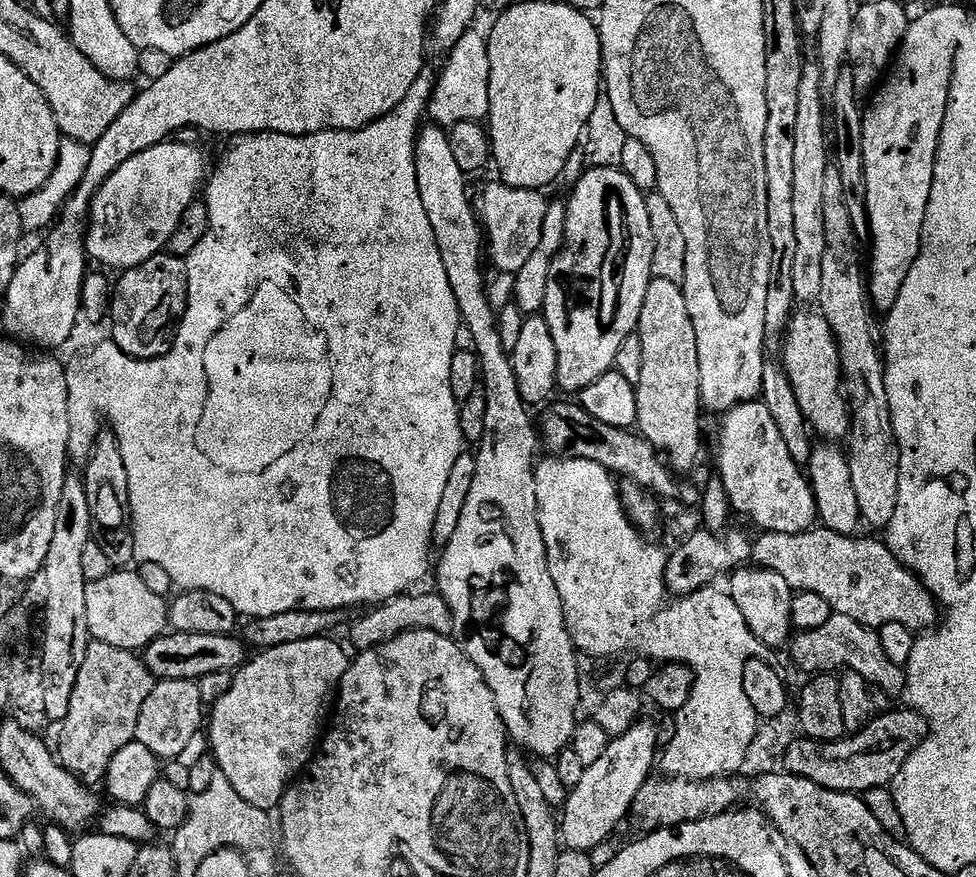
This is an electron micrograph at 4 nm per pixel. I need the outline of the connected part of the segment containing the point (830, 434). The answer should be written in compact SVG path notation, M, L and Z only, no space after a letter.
M800 310L793 315L784 336L782 355L784 369L794 386L794 394L798 394L798 406L802 406L802 414L806 414L813 433L828 442L843 441L852 426L850 405L840 378L840 355L836 339L819 311Z

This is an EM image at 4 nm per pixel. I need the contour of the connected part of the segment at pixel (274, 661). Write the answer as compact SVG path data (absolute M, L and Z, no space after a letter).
M323 636L310 638L306 642L290 642L286 646L266 648L253 655L231 677L232 685L217 698L213 708L211 705L211 755L215 757L219 771L230 778L230 786L234 786L236 793L250 802L250 806L258 806L266 813L279 809L284 792L308 767L308 762L322 739L322 729L325 727L330 705L337 695L340 679L346 674L349 663L350 656L344 653L343 646L335 644L332 638Z

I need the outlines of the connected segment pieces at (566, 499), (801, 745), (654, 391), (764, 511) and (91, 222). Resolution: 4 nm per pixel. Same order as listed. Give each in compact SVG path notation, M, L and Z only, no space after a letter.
M549 455L548 460L541 459L536 466L536 489L538 490L538 518L542 526L542 538L546 542L546 554L548 555L548 565L550 566L550 578L554 578L554 586L558 586L558 594L562 598L564 607L564 621L572 633L572 642L579 651L595 658L601 656L620 656L623 652L628 654L643 654L656 662L671 662L673 664L686 664L694 673L694 683L690 702L686 702L684 711L675 713L676 733L672 736L672 741L668 745L665 743L662 748L662 755L658 760L658 768L665 777L684 776L687 780L717 780L720 776L732 776L739 773L740 767L745 761L746 752L750 747L750 742L754 740L758 717L743 690L743 667L746 662L757 655L758 641L742 610L734 602L734 598L727 591L719 592L719 587L709 586L693 592L691 596L682 596L673 599L669 608L664 608L664 571L668 565L668 556L656 544L647 544L645 537L639 528L629 520L624 512L624 507L620 501L620 490L613 473L607 472L598 462L586 462L582 458L570 458L569 456Z
M911 706L903 707L897 712L881 711L862 731L839 740L797 738L784 755L783 767L793 776L801 776L835 792L863 794L875 787L887 788L902 771L904 763L921 751L923 744L920 743L930 736L926 717Z
M653 279L652 285L646 290L646 302L642 302L638 335L642 338L642 378L635 384L636 401L638 402L636 428L639 435L643 436L645 440L649 440L655 446L656 451L666 457L667 463L677 473L685 474L684 472L690 471L700 460L700 412L702 413L702 405L700 402L700 375L698 374L698 338L694 338L694 322L690 322L690 310L686 310L686 298L681 285Z
M759 400L739 404L723 413L720 437L716 440L716 468L737 513L749 516L764 532L798 534L817 523L816 498L805 469L790 456L770 410Z
M172 138L165 143L156 144L150 150L134 154L134 158L122 162L122 166L118 166L118 170L114 170L114 174L102 182L96 197L92 199L92 210L88 213L86 247L89 257L95 263L97 260L98 263L105 264L100 265L105 269L127 270L161 255L167 249L174 230L178 230L178 222L182 222L182 214L186 214L186 206L198 199L209 167L202 149L195 148L192 144L179 144L178 141L179 139Z

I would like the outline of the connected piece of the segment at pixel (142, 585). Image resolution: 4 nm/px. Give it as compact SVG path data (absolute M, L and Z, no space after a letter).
M114 570L106 578L91 581L86 590L86 622L90 626L93 641L106 646L118 646L127 652L143 650L150 642L169 631L169 607L169 601L148 589L146 582L142 582L140 573L136 570Z

